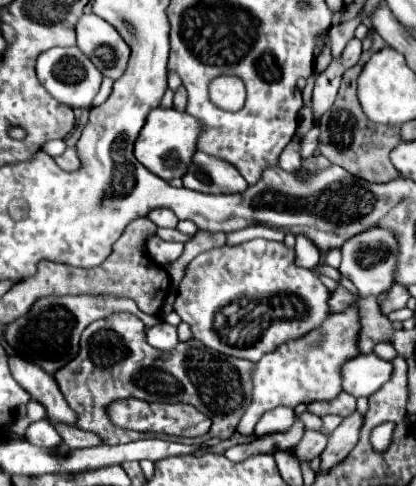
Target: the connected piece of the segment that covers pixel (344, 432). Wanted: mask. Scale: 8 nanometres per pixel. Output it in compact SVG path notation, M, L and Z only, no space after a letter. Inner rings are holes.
M355 410L353 414L343 418L343 422L329 434L329 444L321 452L321 468L323 470L329 470L331 466L341 462L351 452L351 448L359 440L361 424L363 424L363 416Z

